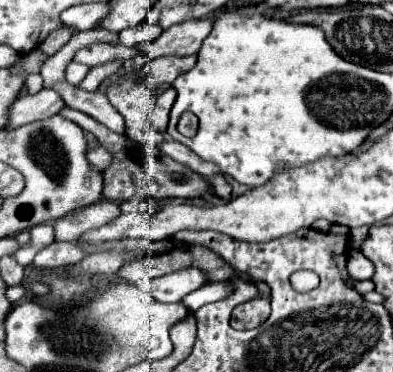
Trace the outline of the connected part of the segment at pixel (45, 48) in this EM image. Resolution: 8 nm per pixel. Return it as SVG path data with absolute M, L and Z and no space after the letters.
M65 25L63 29L59 27L57 31L53 31L53 33L43 41L43 45L39 45L39 49L41 49L43 53L47 53L47 55L53 55L53 53L57 53L75 33L77 33L75 27L69 27L69 25Z

